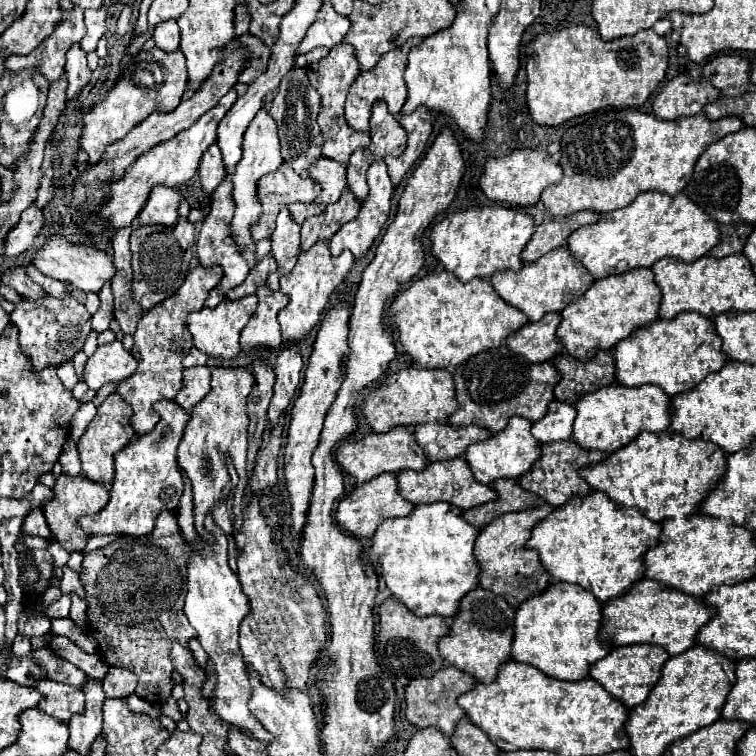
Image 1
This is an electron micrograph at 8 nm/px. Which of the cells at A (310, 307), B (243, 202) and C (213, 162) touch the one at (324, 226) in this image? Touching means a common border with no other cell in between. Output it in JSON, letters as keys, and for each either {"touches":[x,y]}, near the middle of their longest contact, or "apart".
{"A":{"touches":[314,244]},"B":"apart","C":"apart"}

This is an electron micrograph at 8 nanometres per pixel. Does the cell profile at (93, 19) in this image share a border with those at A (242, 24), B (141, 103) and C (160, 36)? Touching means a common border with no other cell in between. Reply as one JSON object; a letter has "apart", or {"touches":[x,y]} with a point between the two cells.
{"A":"apart","B":"apart","C":"apart"}

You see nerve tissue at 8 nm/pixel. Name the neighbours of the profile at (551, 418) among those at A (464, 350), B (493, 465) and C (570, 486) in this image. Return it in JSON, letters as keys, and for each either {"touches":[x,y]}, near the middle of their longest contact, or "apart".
{"A":"apart","B":{"touches":[533,435]},"C":{"touches":[556,440]}}

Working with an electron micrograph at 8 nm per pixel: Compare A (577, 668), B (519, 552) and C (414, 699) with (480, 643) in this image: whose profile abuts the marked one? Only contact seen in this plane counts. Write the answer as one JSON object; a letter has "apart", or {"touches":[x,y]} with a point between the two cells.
{"A":{"touches":[513,633]},"B":{"touches":[498,595]},"C":{"touches":[464,671]}}

